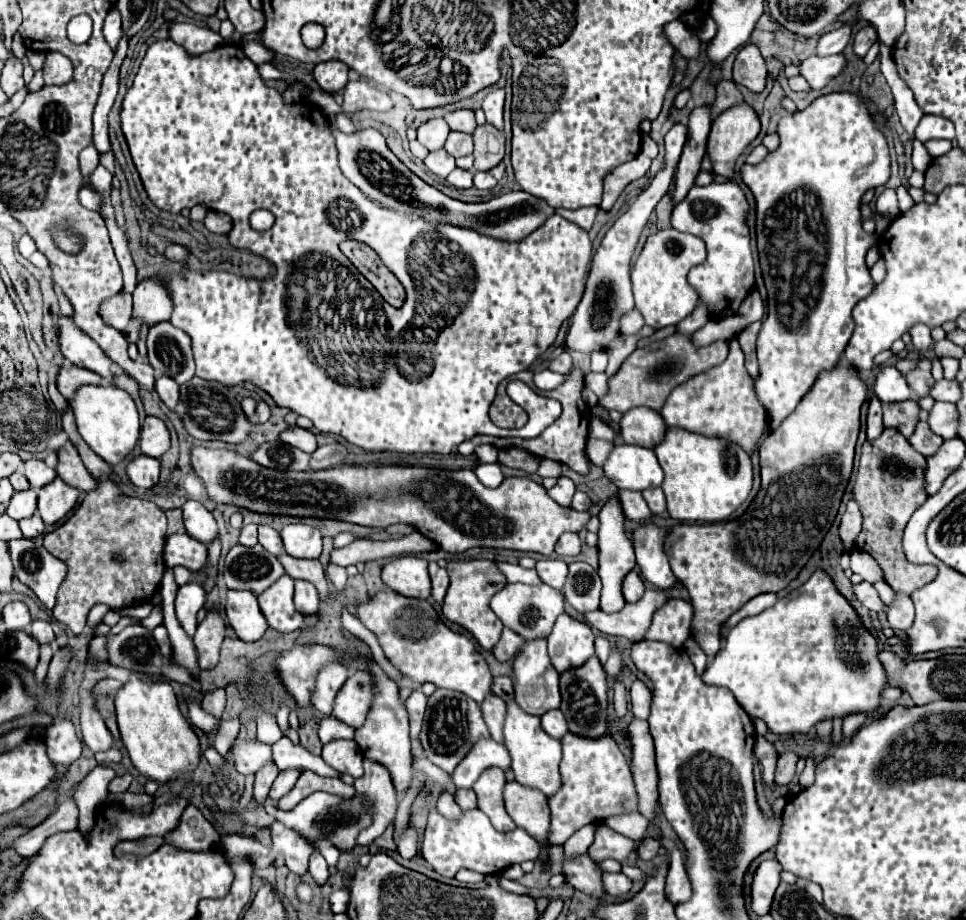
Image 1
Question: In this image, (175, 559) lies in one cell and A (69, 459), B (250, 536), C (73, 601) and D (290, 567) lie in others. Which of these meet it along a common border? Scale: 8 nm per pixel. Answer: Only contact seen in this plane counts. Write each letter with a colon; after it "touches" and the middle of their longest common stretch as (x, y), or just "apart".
A: apart
B: apart
C: touches (163, 552)
D: apart

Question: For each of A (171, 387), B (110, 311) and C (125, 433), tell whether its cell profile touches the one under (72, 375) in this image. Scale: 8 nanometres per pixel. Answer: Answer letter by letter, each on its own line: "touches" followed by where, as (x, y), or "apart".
A: apart
B: apart
C: touches (85, 385)

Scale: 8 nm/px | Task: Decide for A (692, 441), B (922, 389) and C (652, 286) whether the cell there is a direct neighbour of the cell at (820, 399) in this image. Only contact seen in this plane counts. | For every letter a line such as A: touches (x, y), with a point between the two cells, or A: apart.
A: touches (705, 522)
B: apart
C: apart

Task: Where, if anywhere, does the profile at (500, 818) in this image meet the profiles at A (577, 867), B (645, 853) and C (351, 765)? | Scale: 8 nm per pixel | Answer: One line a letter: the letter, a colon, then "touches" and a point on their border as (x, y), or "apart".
A: apart
B: apart
C: apart

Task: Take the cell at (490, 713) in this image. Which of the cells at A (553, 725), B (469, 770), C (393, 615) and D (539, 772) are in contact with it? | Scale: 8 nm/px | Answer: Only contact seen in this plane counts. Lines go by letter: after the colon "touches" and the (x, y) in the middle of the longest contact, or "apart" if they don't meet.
A: apart
B: touches (496, 740)
C: touches (484, 698)
D: touches (504, 723)

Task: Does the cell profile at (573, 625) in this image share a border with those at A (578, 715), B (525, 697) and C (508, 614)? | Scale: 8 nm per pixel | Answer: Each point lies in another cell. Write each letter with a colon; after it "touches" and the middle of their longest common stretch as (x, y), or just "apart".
A: touches (577, 666)
B: touches (549, 657)
C: touches (553, 623)

